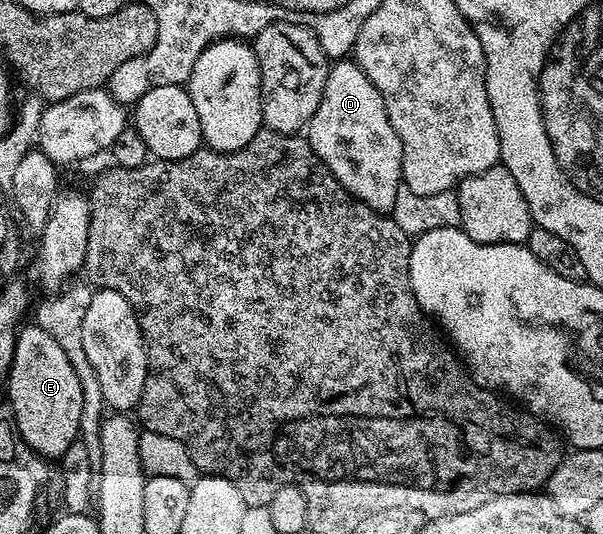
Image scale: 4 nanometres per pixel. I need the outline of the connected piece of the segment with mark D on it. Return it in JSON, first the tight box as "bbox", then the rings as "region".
{"bbox":[307,59,403,213],"region":[[[337,59],[330,64],[319,107],[315,107],[315,115],[311,115],[307,126],[307,140],[315,155],[319,155],[352,197],[378,213],[393,210],[395,195],[403,187],[403,147],[395,127],[391,127],[383,95],[379,95],[375,83],[367,79],[356,61]]]}

